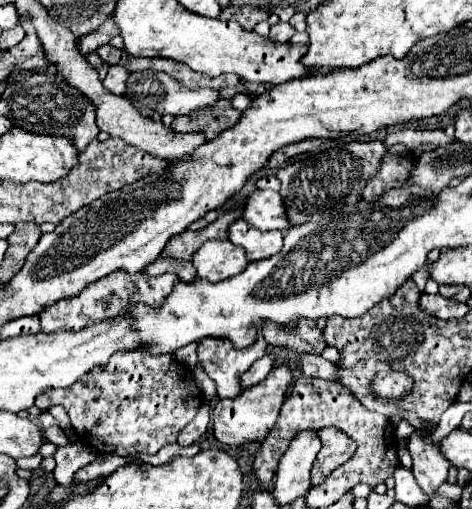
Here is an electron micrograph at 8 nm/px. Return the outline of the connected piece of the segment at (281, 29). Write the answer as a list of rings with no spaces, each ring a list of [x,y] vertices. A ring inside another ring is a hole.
[[[278,23],[278,25],[274,25],[272,29],[270,29],[270,37],[274,39],[274,41],[290,41],[290,37],[294,35],[294,27],[290,25],[290,23]]]

